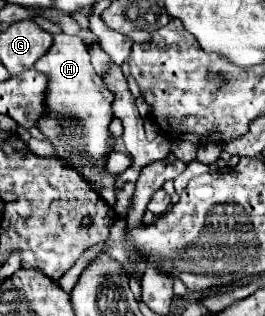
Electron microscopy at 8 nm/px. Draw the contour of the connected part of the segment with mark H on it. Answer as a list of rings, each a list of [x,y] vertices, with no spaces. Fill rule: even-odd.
[[[56,34],[52,48],[36,62],[34,68],[48,76],[48,96],[44,100],[48,112],[40,116],[38,128],[54,146],[54,158],[70,160],[70,168],[76,168],[84,178],[88,178],[88,182],[94,182],[100,196],[110,206],[114,206],[116,176],[100,170],[106,166],[108,156],[114,152],[114,144],[110,142],[112,134],[108,130],[110,122],[114,120],[112,92],[104,88],[102,78],[94,72],[84,42],[78,36]]]

